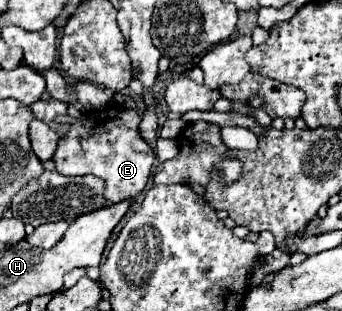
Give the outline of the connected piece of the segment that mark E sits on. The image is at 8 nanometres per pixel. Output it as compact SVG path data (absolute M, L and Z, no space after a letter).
M110 104L108 108L98 112L88 112L78 124L70 126L66 138L58 142L58 150L52 158L56 172L64 176L94 174L98 178L104 178L104 196L110 202L122 202L140 194L148 182L150 168L154 164L154 152L140 138L138 124L140 116L134 110L118 108L116 104Z

